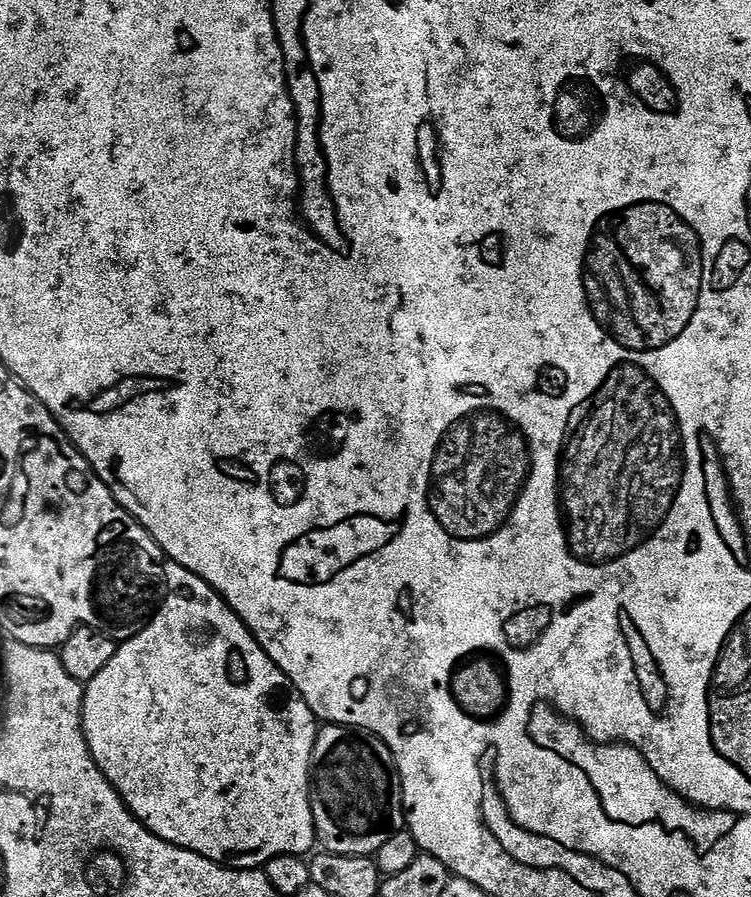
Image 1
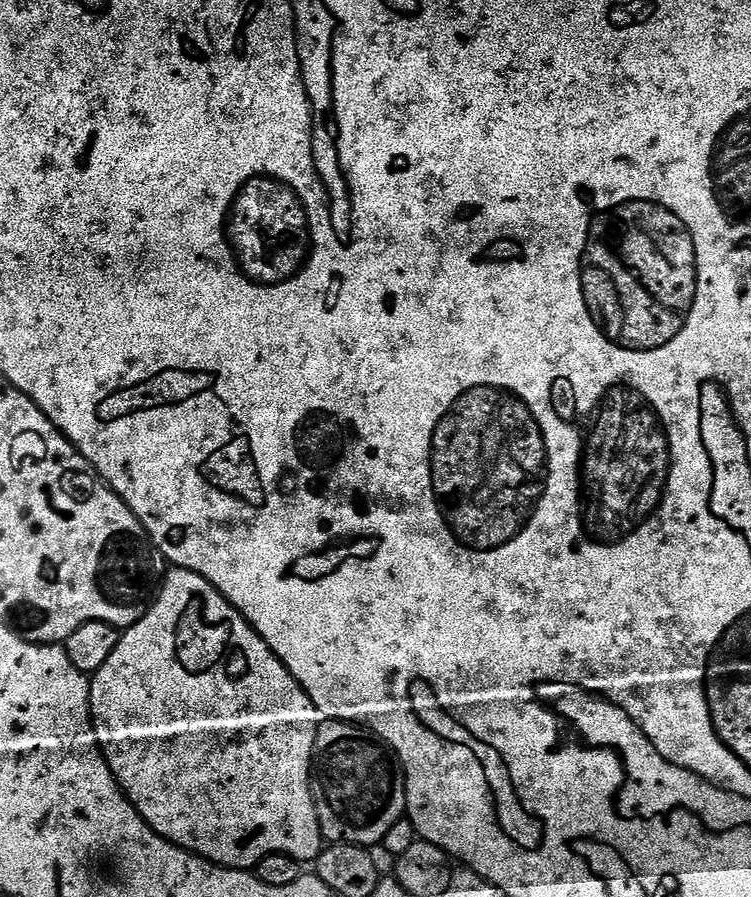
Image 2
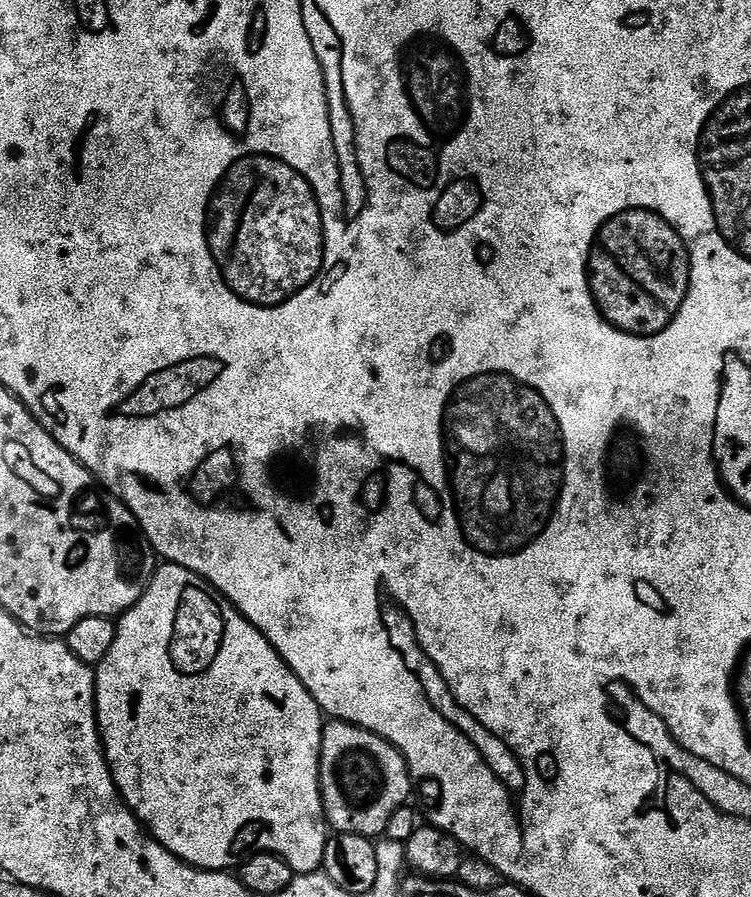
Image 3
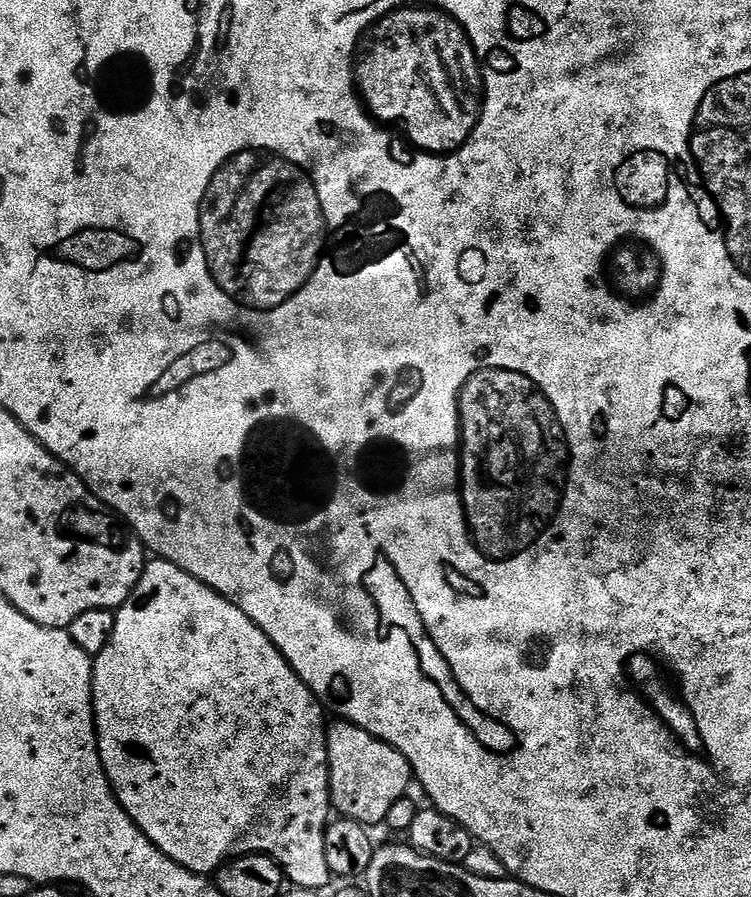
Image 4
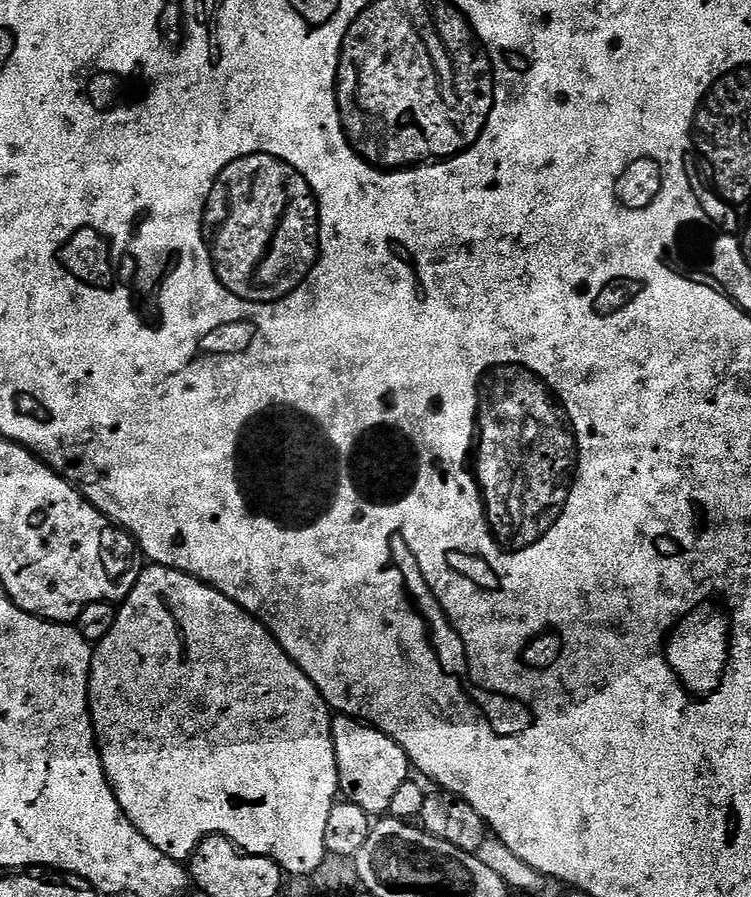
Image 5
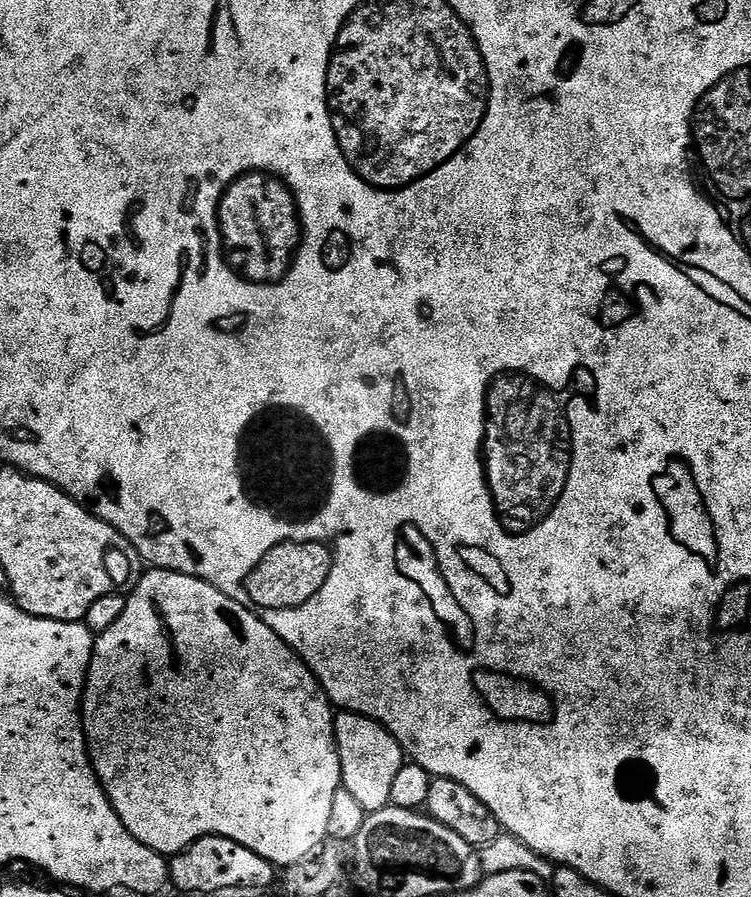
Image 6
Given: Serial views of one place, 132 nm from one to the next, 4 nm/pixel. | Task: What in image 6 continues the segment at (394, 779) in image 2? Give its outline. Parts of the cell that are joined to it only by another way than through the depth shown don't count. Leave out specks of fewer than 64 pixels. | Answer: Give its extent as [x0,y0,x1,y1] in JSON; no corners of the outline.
[336,711,406,812]

